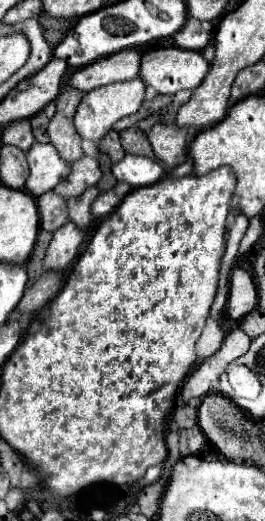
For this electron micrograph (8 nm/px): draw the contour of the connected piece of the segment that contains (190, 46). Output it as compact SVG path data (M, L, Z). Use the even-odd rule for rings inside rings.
M188 18L186 24L184 24L184 28L174 36L174 40L184 50L196 50L196 52L200 52L210 42L210 32L206 32L206 28L202 26L200 20Z

